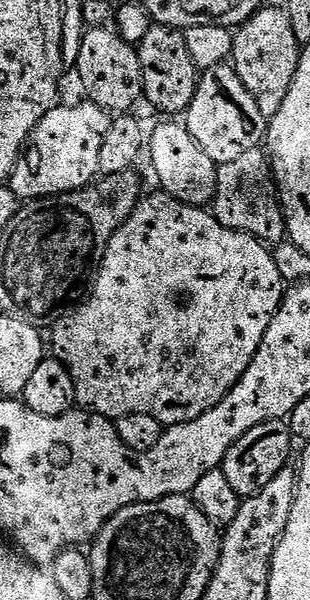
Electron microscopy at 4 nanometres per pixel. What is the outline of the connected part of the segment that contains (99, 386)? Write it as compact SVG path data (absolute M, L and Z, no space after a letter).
M167 194L159 195L148 196L145 200L143 197L133 208L132 215L121 223L120 229L113 234L102 253L98 271L95 273L96 285L92 288L92 297L84 305L81 303L67 318L57 319L52 340L50 336L51 351L52 348L56 351L53 352L55 359L68 367L68 372L76 383L77 405L89 412L96 412L99 416L107 416L113 422L121 420L126 414L150 414L150 418L165 426L185 424L218 406L218 402L222 402L228 391L246 374L254 354L258 354L266 338L266 330L274 314L280 309L280 303L286 295L286 278L280 273L275 255L269 249L267 252L264 249L267 247L255 236L248 236L244 232L236 232L234 228L222 226L216 221L215 215L203 207L183 204Z

